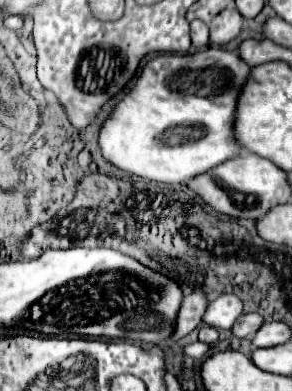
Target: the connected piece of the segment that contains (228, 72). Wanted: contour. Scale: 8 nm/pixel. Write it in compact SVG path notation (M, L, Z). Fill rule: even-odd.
M203 49L191 55L157 55L145 63L129 93L115 105L99 131L99 147L103 157L115 167L161 183L185 183L191 175L209 171L219 163L241 153L233 137L233 119L239 91L249 75L249 65L233 51Z

